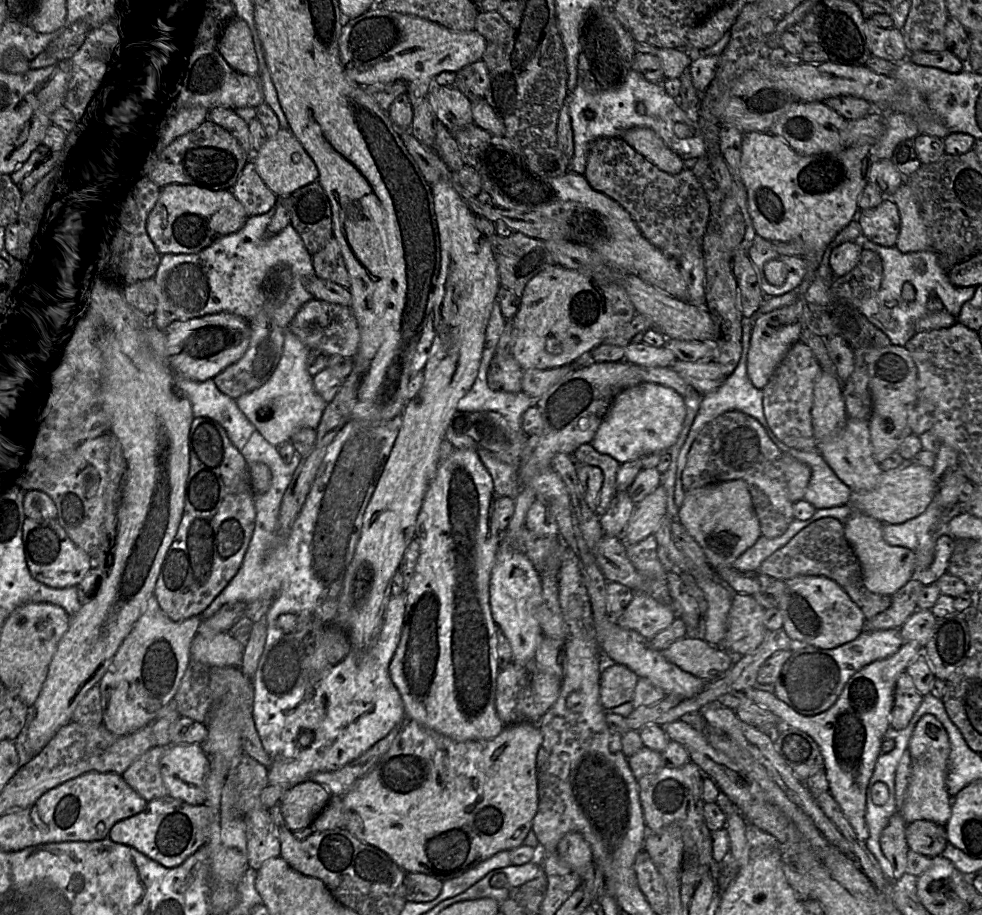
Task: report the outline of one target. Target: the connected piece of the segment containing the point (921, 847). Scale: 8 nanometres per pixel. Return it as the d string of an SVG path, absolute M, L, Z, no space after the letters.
M917 820L908 824L906 839L910 850L931 858L941 856L949 842L946 825L929 820Z

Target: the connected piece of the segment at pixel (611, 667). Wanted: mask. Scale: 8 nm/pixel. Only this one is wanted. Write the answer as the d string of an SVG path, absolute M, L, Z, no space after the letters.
M608 663L600 675L600 702L605 710L631 702L640 678L626 666Z

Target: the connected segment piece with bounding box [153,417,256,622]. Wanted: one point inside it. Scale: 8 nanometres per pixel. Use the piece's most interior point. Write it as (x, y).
(218, 519)

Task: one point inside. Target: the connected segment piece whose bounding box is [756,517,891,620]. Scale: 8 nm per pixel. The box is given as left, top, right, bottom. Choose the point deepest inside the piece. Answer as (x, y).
(821, 549)

